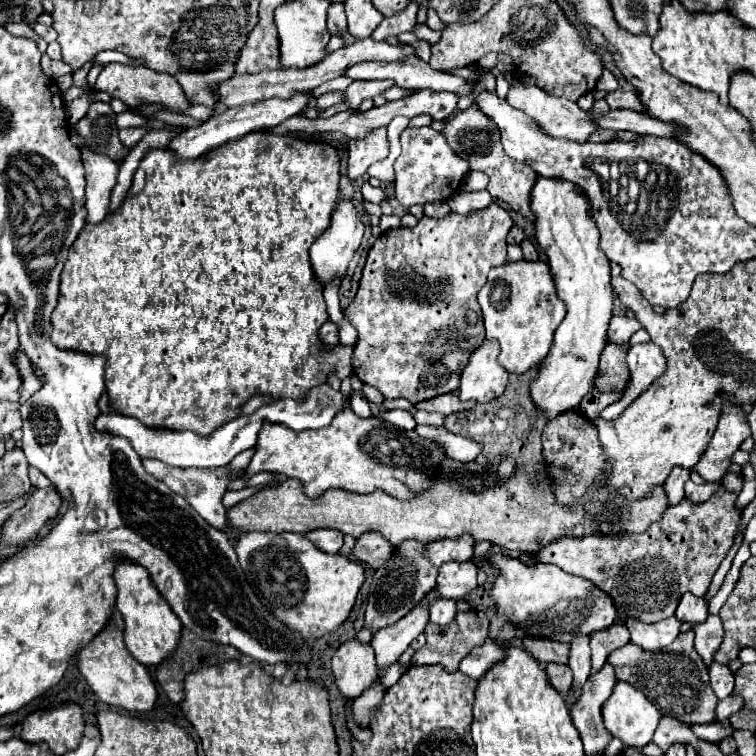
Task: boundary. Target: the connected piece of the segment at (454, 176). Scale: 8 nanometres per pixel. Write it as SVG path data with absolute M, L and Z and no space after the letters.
M429 126L405 128L401 134L401 146L403 152L395 162L395 196L405 208L437 200L445 202L461 188L461 182L469 172L469 164L447 146L445 136L441 132L435 132Z

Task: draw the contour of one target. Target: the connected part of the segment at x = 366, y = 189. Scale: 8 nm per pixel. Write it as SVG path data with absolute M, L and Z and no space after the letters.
M369 182L363 184L361 192L365 200L374 204L379 204L385 197L385 193L381 187L373 187Z

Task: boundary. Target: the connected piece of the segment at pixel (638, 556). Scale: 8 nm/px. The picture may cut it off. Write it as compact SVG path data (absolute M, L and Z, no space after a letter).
M721 486L719 492L703 504L691 504L691 500L685 498L671 506L663 518L643 534L625 538L605 538L599 534L561 538L533 556L539 562L551 562L573 576L591 580L611 596L621 616L653 624L673 616L685 592L705 596L713 574L733 546L739 530L743 510L739 510L735 502L737 494Z

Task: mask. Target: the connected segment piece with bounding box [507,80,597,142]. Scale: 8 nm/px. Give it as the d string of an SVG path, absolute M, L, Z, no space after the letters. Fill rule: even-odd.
M521 80L511 84L509 94L507 94L507 102L525 112L527 116L531 116L531 120L535 120L539 124L539 128L543 128L543 132L555 136L555 138L565 138L565 140L573 140L573 142L587 142L589 134L593 134L597 130L595 122L591 120L589 112L583 112L575 102L571 100L563 100L563 98L555 98L553 94L545 92L543 88L535 86L535 84L523 84Z

